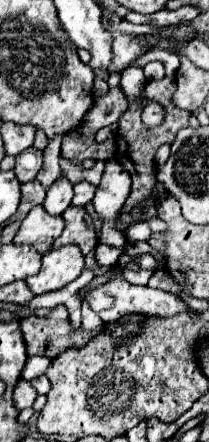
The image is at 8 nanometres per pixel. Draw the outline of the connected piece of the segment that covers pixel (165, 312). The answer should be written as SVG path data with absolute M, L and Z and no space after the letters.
M117 270L117 274L103 286L95 288L95 290L89 290L85 294L89 306L97 312L97 316L109 324L109 322L115 322L117 318L125 316L125 314L145 314L145 316L177 316L181 312L193 312L179 296L171 294L171 292L163 292L163 290L153 290L149 286L133 286L129 282L125 282L121 278L121 272Z

